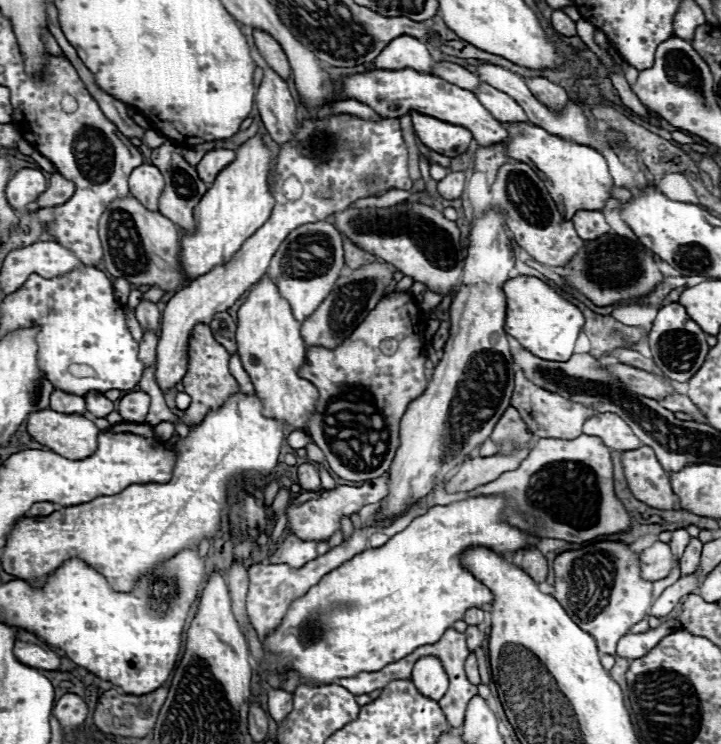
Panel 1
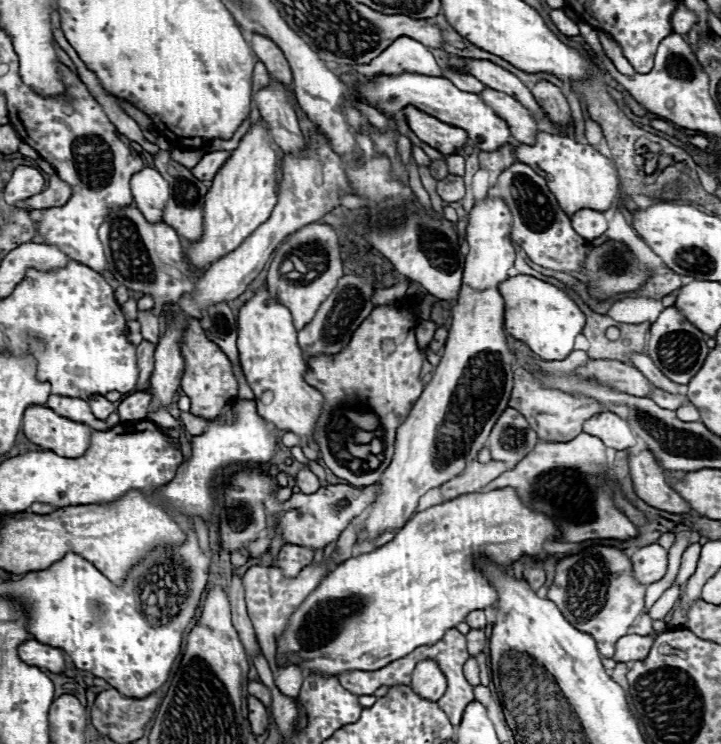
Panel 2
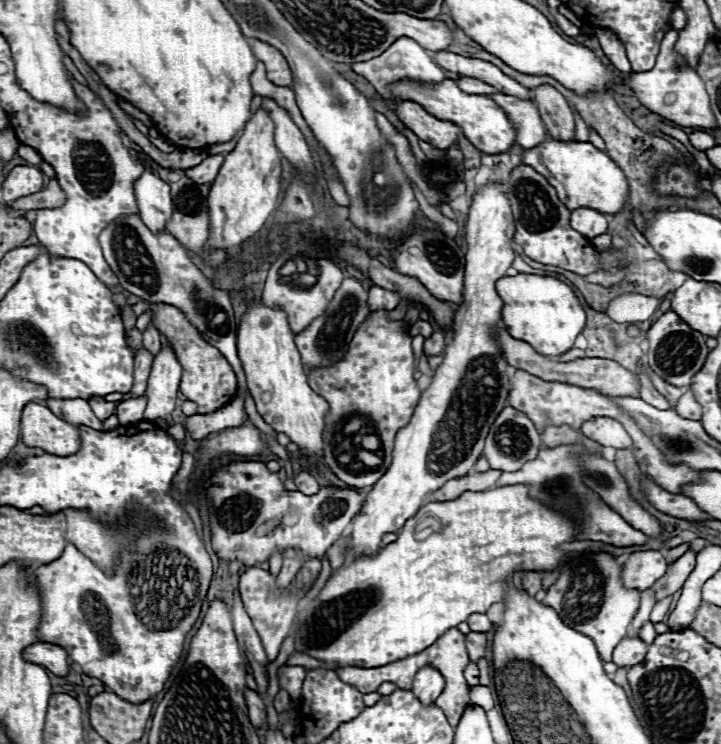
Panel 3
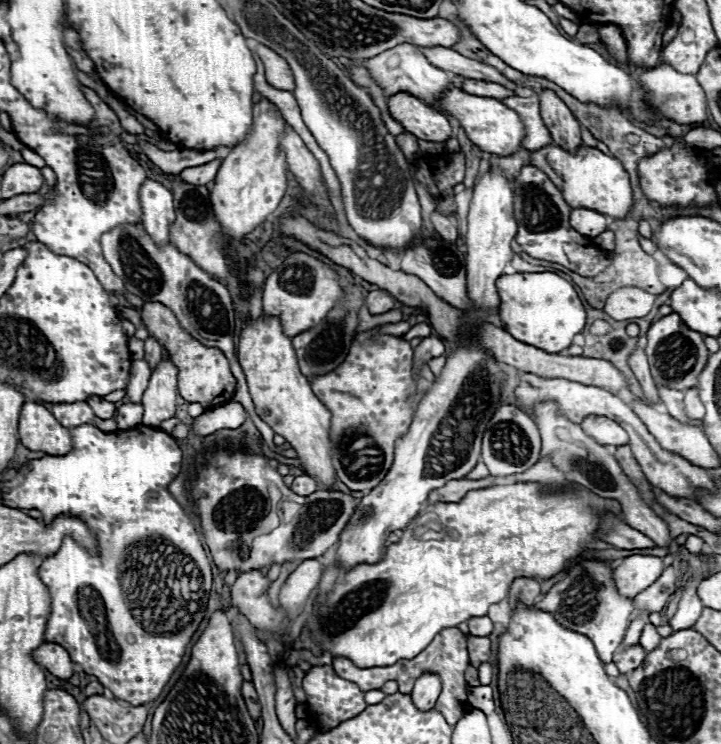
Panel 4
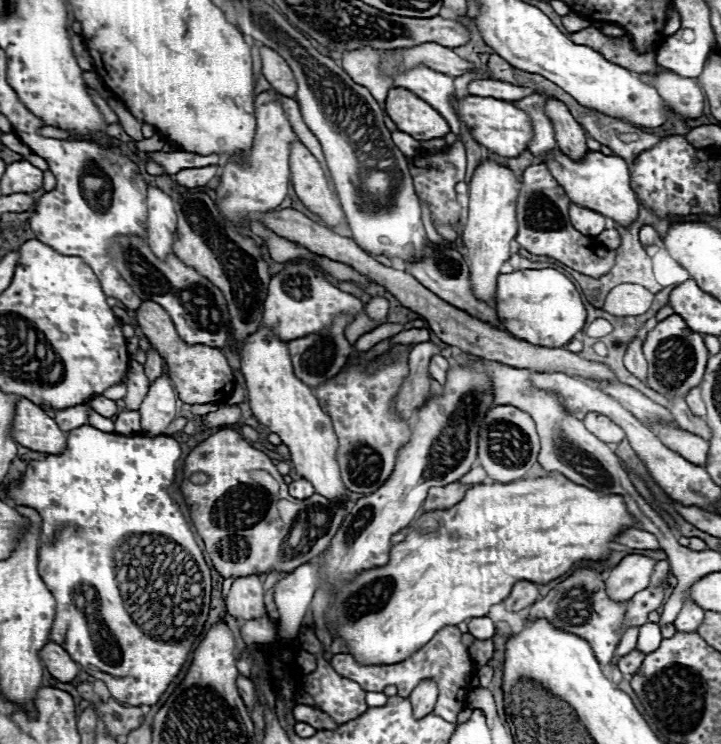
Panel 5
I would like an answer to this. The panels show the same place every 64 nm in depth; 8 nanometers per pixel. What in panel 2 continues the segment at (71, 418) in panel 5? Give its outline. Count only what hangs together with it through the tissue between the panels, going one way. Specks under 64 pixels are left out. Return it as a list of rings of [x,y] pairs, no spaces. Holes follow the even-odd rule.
[[[50,394],[46,406],[54,410],[56,414],[60,414],[60,416],[72,418],[72,420],[76,420],[76,422],[90,424],[94,430],[106,430],[106,428],[108,428],[106,422],[100,422],[98,418],[92,416],[88,402],[82,400],[82,398],[70,398],[70,396],[56,396],[56,394]]]

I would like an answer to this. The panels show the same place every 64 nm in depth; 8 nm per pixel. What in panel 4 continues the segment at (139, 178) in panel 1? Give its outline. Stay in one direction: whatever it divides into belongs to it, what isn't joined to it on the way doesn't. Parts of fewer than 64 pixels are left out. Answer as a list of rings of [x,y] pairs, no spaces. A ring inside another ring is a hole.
[[[146,178],[140,188],[140,204],[142,204],[142,226],[152,236],[156,244],[168,242],[170,226],[174,222],[174,206],[172,206],[172,192],[152,180]]]

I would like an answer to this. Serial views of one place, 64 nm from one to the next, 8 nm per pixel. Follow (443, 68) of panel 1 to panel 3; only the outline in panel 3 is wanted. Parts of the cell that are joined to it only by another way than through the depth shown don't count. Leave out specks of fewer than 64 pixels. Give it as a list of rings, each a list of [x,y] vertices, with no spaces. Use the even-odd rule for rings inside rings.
[[[468,76],[458,78],[458,80],[456,80],[456,84],[458,84],[464,92],[470,92],[470,94],[494,94],[494,92],[498,92],[496,88],[492,88],[492,86],[484,84],[484,82],[476,80],[476,78],[468,78]]]

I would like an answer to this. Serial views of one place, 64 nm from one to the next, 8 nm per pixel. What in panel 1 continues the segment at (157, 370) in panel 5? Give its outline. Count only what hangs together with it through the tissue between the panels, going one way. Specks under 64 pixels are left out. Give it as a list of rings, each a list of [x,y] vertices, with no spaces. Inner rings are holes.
[[[140,298],[140,304],[136,306],[136,318],[142,324],[144,330],[158,330],[160,328],[160,312],[156,302],[150,302],[146,298]]]

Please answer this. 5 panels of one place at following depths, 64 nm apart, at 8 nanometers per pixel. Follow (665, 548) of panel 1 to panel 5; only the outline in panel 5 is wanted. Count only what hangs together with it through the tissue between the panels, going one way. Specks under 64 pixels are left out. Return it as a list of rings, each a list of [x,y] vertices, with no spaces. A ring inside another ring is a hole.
[[[630,554],[626,556],[608,576],[606,580],[606,592],[616,602],[630,600],[636,592],[644,590],[650,584],[650,578],[654,574],[654,566],[658,560]]]

